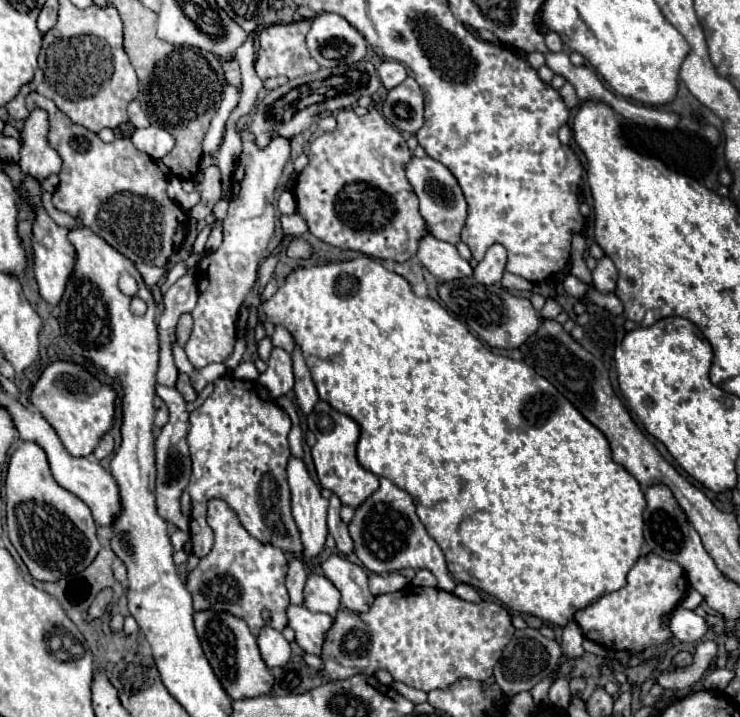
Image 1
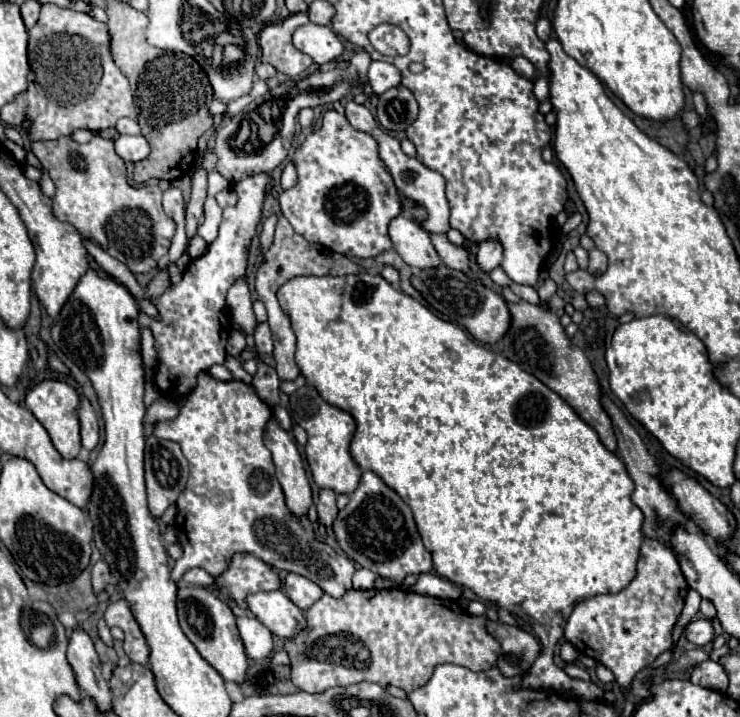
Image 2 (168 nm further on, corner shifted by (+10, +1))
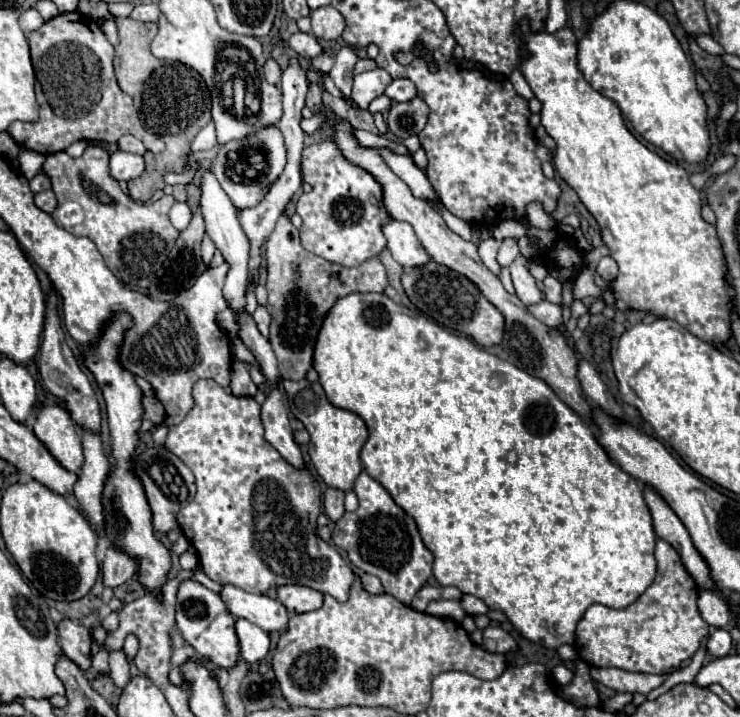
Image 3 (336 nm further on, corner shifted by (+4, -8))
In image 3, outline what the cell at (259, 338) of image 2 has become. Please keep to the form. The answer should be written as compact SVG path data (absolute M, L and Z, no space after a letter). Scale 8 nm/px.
M259 305L259 307L255 309L253 319L255 319L255 323L257 323L259 331L267 337L267 335L269 335L269 321L271 321L271 317L269 317L269 313L267 313L267 309L265 309L263 305Z

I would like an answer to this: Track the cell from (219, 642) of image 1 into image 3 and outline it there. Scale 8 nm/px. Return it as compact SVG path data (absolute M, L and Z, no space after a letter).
M185 579L177 589L177 629L185 641L213 665L223 669L233 667L239 661L239 639L235 637L235 617L227 611L221 597L195 579Z

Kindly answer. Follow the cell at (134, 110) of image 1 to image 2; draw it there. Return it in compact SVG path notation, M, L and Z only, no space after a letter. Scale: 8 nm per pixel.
M121 118L117 122L117 130L119 130L119 134L141 134L139 124L135 120L131 120L131 118Z

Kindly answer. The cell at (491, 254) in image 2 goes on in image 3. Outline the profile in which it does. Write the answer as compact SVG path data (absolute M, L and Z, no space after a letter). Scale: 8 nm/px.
M507 237L503 239L501 247L499 247L499 255L497 255L497 261L499 265L511 265L517 257L519 257L519 245L517 245L517 239L515 237Z

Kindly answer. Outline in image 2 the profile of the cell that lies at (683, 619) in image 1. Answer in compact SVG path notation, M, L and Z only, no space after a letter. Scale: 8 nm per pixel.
M701 618L701 620L691 620L685 628L683 628L683 634L689 642L697 644L697 646L703 646L703 644L709 644L713 640L713 626L709 620Z

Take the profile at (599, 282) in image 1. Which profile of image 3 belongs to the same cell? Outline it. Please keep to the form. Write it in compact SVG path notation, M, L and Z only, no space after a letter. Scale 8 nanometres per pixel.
M603 257L597 265L597 273L607 279L607 281L613 281L617 277L617 263L613 257Z

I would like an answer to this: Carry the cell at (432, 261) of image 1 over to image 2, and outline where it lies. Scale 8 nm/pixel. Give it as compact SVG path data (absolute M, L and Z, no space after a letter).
M399 214L389 224L389 236L397 254L413 268L439 268L443 262L431 242L431 236L411 218Z

